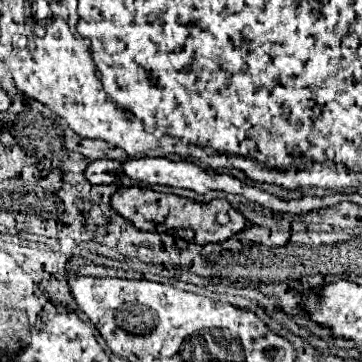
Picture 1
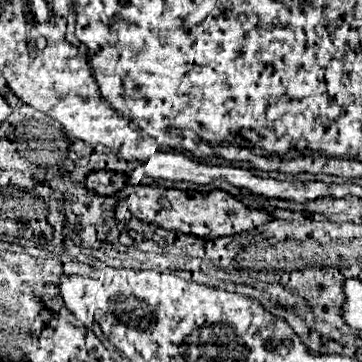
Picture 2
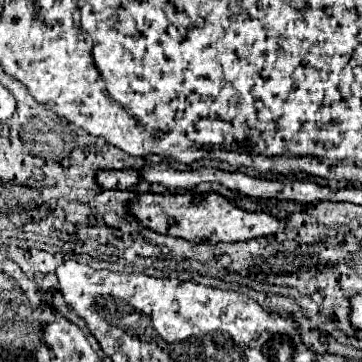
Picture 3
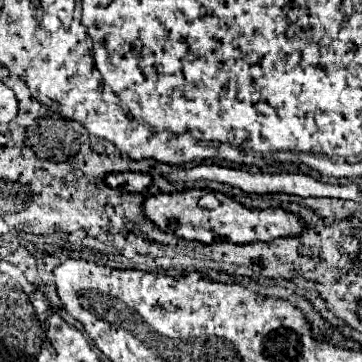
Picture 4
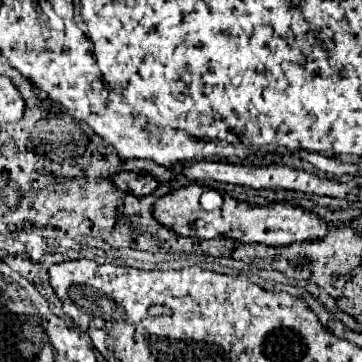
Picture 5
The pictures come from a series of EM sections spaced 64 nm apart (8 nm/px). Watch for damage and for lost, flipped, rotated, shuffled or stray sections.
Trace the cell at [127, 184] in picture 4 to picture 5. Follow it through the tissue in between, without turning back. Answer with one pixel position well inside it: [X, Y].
[141, 185]

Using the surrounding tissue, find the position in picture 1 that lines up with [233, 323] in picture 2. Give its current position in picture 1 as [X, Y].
[230, 329]

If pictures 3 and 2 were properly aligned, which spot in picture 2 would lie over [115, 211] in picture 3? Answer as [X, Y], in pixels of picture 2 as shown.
[112, 217]

